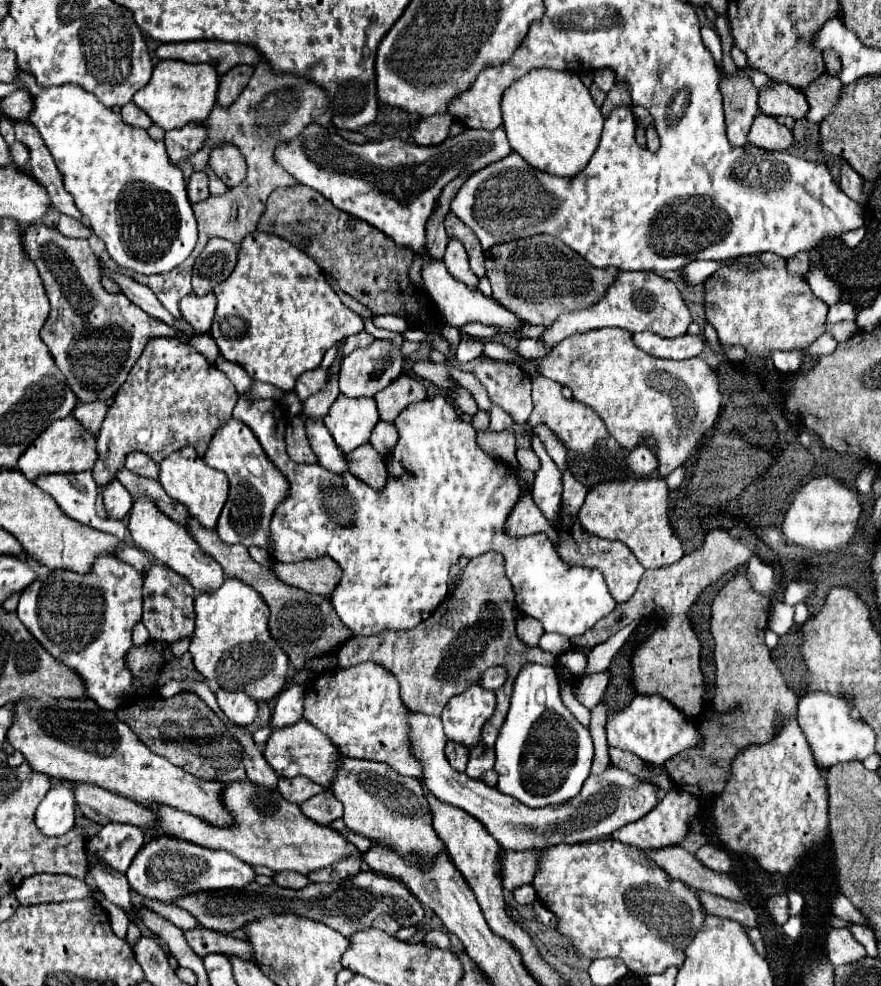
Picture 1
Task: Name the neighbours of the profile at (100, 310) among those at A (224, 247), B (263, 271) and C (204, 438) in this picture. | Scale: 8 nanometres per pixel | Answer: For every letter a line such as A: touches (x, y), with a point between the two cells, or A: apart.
A: apart
B: touches (214, 342)
C: touches (148, 344)

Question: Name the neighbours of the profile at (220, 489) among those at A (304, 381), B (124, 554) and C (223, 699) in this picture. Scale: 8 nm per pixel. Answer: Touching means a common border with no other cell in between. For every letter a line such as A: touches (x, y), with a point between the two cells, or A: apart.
A: apart
B: apart
C: apart

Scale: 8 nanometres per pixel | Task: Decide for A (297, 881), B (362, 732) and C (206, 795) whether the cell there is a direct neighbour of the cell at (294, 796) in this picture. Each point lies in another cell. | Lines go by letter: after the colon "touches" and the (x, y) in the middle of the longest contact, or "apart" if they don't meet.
A: apart
B: apart
C: apart

